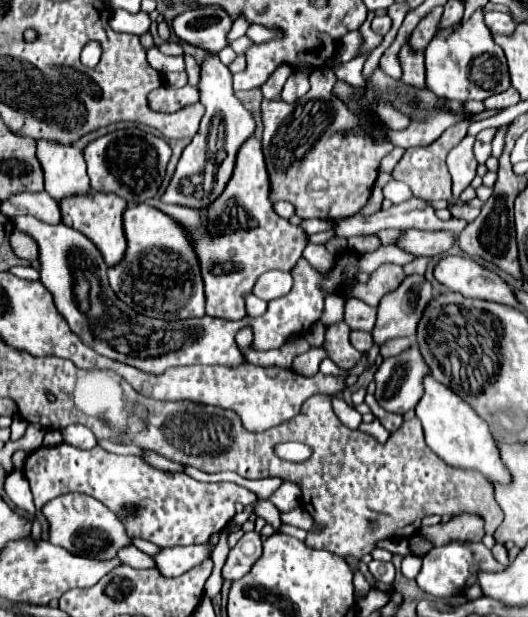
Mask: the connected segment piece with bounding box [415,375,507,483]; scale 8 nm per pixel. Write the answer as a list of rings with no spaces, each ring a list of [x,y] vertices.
[[[431,375],[423,379],[423,387],[425,393],[415,407],[415,413],[423,423],[425,441],[431,447],[431,451],[435,451],[443,461],[447,461],[453,467],[475,469],[483,473],[489,481],[507,483],[507,471],[499,459],[499,451],[495,447],[491,431],[487,423],[475,413],[475,409],[459,395],[455,395],[449,387],[435,381]]]

